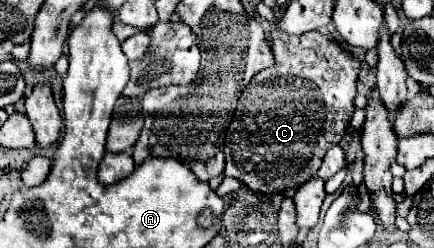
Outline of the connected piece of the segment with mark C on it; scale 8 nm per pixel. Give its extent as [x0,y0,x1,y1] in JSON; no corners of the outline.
[225,30,361,192]

